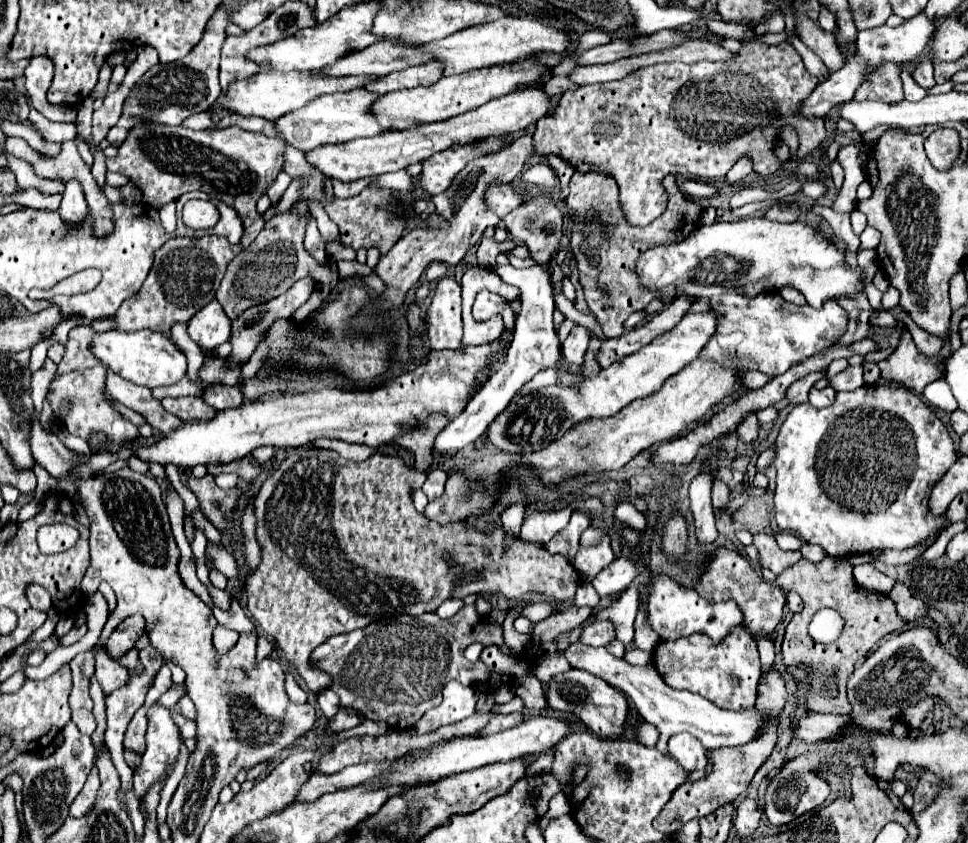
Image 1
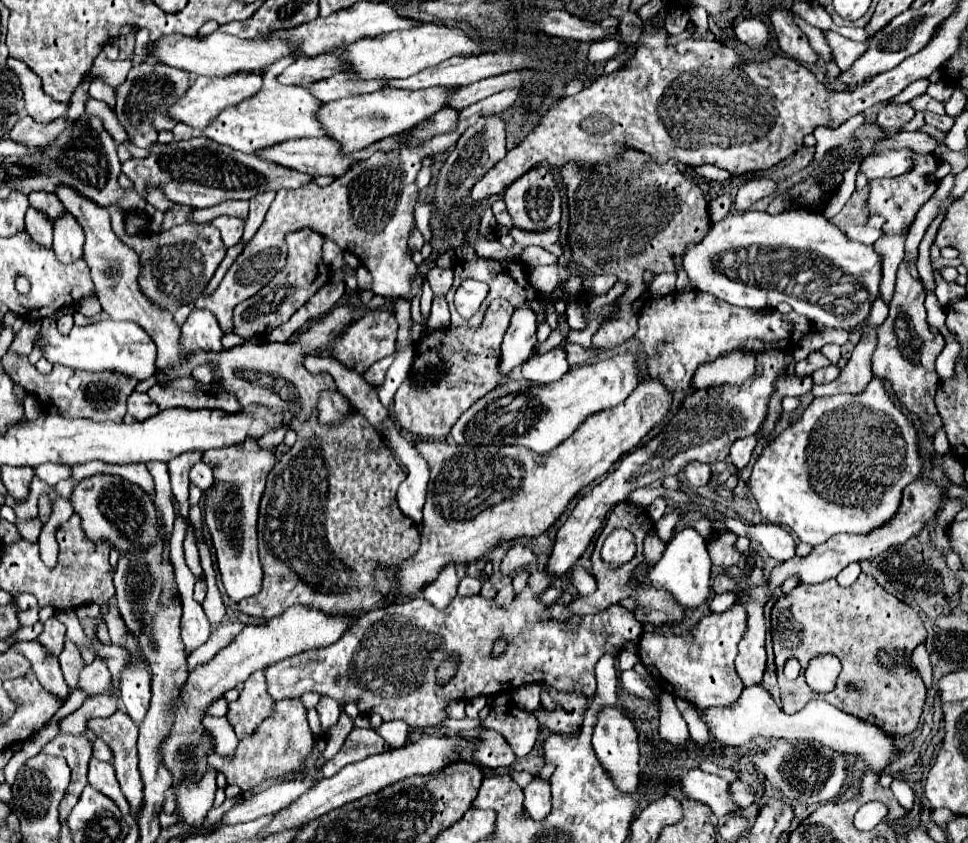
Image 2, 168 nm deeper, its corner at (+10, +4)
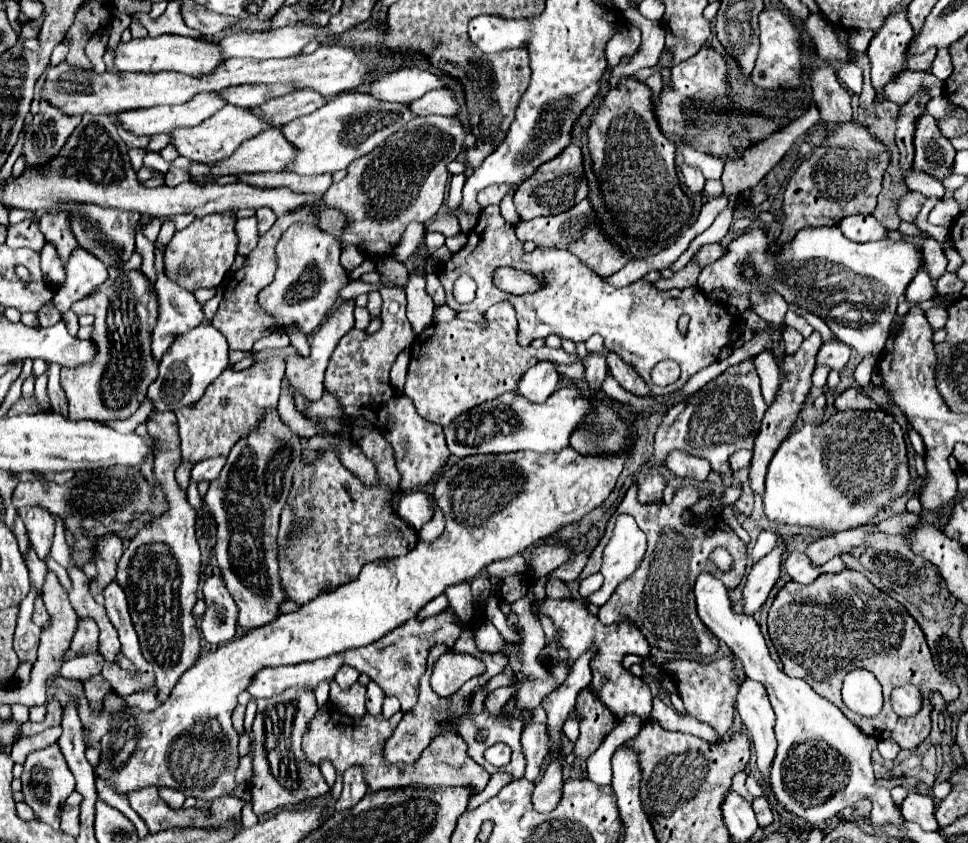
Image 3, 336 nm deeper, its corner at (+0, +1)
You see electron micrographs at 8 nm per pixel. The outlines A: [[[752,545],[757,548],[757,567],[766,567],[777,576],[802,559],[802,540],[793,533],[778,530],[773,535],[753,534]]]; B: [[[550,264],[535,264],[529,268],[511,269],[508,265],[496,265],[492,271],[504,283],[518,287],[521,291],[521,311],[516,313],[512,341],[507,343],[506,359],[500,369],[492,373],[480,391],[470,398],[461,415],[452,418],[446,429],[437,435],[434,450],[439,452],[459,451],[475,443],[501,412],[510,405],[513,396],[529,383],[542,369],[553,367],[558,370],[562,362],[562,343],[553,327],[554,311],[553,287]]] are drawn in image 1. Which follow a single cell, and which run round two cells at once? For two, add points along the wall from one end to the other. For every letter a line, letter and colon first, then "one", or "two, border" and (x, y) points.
A: two, border (773, 535), (773, 540), (782, 550), (799, 551)
B: one

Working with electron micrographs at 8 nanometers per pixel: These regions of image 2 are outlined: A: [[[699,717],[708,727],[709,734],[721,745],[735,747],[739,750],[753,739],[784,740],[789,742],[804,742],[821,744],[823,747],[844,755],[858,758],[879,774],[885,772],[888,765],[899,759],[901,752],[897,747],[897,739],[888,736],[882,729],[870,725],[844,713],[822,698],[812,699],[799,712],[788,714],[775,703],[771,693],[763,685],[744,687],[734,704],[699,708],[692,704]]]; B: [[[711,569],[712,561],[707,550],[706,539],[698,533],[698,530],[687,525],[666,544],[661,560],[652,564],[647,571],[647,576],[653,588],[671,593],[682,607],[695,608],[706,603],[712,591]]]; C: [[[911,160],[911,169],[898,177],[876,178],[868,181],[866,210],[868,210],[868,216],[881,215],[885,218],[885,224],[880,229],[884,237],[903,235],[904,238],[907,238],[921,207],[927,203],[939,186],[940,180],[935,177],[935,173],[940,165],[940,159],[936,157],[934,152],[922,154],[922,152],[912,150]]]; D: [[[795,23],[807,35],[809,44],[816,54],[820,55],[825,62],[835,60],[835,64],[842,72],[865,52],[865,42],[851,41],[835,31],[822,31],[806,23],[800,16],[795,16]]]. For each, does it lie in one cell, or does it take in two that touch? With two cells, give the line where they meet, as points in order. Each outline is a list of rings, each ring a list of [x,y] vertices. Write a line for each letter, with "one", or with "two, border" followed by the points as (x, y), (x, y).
A: one
B: one
C: one
D: two, border (822, 31), (824, 41), (834, 59)

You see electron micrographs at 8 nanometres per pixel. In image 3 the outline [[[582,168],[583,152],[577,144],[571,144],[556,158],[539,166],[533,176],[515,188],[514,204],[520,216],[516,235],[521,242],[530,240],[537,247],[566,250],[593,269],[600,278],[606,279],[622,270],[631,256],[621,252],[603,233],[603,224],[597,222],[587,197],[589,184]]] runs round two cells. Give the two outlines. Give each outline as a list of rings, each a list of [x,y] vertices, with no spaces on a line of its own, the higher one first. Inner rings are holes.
[[[571,144],[556,158],[539,166],[533,176],[515,188],[514,204],[520,221],[561,214],[585,199],[589,194],[589,184],[582,168],[583,152],[577,144]]]
[[[585,197],[585,199],[577,203],[574,208],[571,208],[561,214],[553,216],[540,216],[533,218],[533,220],[520,221],[516,224],[517,238],[519,238],[521,242],[528,242],[528,240],[530,240],[536,244],[537,247],[542,246],[561,248],[562,250],[566,250],[577,256],[578,260],[581,260],[582,263],[585,263],[586,266],[593,269],[593,271],[595,271],[600,278],[606,279],[609,278],[609,276],[613,276],[613,274],[616,274],[627,265],[629,260],[631,260],[631,256],[627,252],[621,252],[621,250],[615,246],[615,243],[605,236],[606,234],[604,234],[602,230],[603,224],[597,222],[597,217],[593,210],[593,206],[591,206],[592,204],[589,201],[589,198]]]

